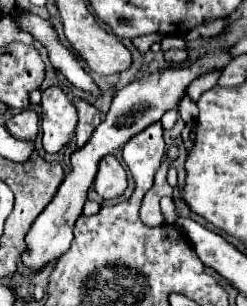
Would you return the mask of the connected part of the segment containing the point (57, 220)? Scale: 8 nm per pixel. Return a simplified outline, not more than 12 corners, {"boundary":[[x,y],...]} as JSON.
{"boundary":[[226,49],[120,89],[72,171],[36,217],[22,267],[32,275],[72,243],[104,155],[174,109]]}

